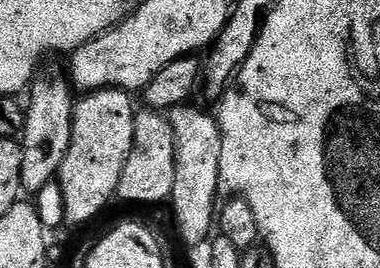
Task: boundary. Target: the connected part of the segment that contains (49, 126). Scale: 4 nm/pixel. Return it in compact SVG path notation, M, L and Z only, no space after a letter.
M37 86L29 91L31 94L26 106L26 127L20 139L22 188L26 192L42 190L57 179L58 170L64 164L64 156L68 156L68 144L72 144L74 135L75 95L69 89L66 91L57 90L54 86Z

